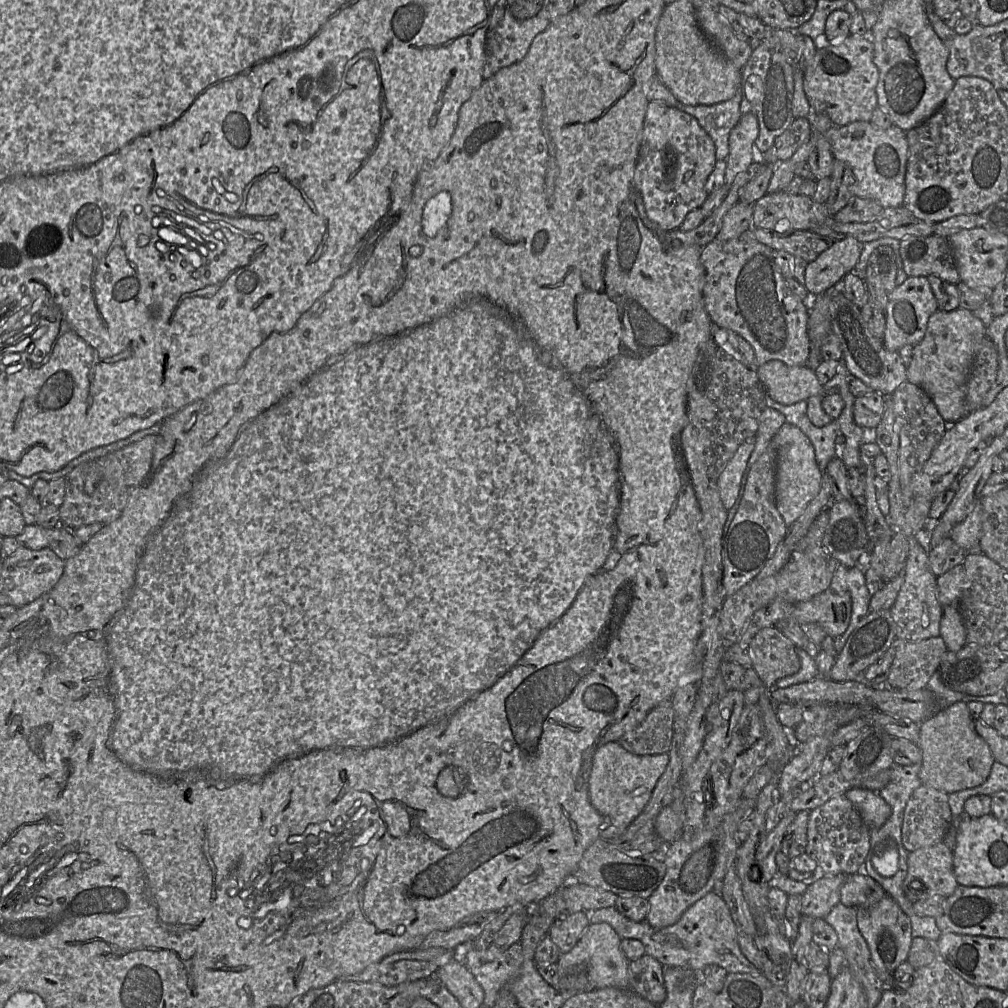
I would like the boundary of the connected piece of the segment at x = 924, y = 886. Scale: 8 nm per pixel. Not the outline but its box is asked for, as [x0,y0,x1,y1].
[903,842,959,903]

